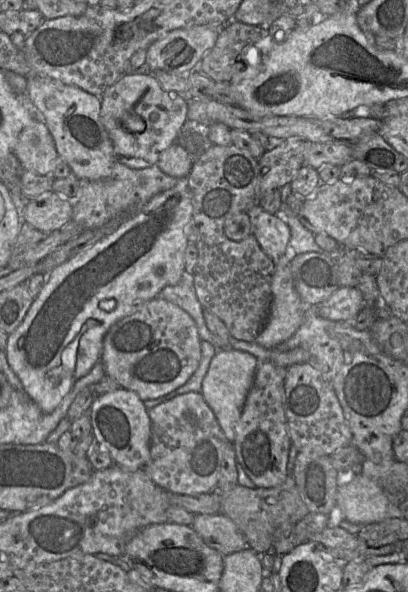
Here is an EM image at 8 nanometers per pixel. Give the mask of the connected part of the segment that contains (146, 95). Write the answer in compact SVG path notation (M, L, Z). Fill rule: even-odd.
M151 73L125 74L100 96L100 115L114 149L115 159L134 169L157 164L162 151L177 141L187 120L188 101L174 91L164 90ZM139 115L145 121L145 130L133 133L123 125L123 117Z

